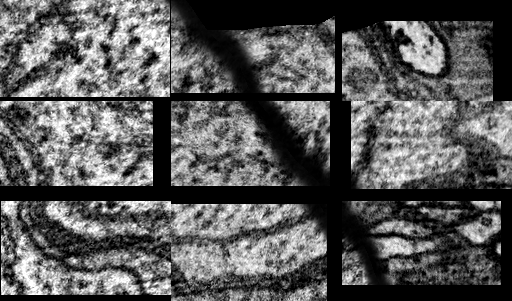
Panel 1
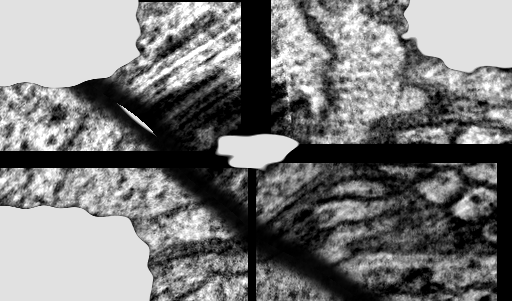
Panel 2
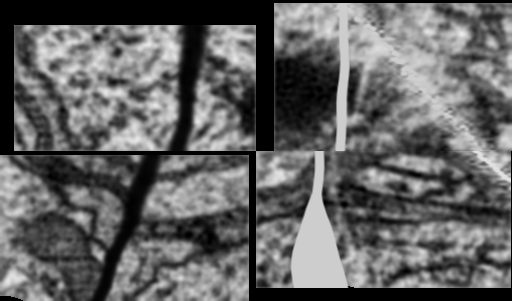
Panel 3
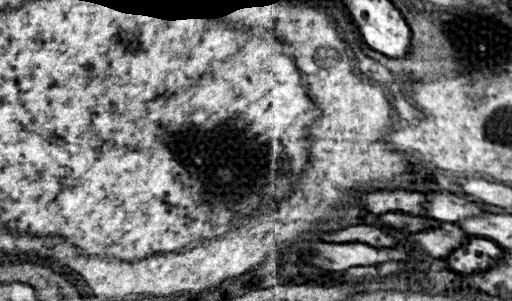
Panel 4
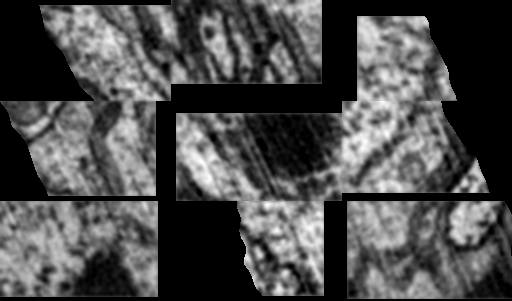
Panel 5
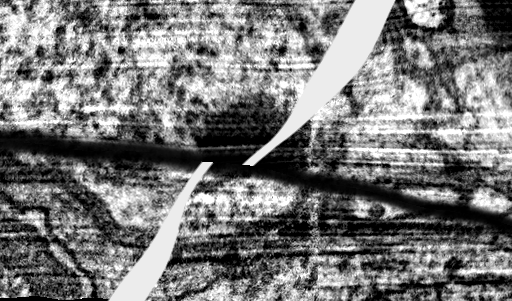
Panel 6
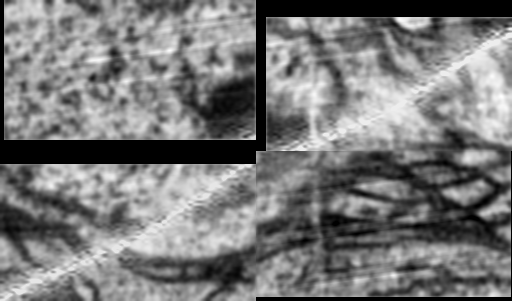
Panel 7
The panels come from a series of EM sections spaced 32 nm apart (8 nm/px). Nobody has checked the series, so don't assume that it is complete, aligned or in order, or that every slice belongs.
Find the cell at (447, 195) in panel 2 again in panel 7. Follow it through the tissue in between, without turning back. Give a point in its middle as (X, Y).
(467, 195)

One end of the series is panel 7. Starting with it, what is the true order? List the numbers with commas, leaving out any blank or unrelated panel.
7, 3, 6, 5, 4, 1, 2

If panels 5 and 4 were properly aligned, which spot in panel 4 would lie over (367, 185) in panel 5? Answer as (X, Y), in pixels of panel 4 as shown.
(325, 103)

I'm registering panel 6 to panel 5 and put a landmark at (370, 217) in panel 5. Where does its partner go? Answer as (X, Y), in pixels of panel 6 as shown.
(387, 117)

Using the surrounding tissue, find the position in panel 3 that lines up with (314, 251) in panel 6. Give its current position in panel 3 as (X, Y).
(338, 224)

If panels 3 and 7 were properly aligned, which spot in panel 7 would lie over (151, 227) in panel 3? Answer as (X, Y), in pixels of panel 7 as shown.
(180, 269)

